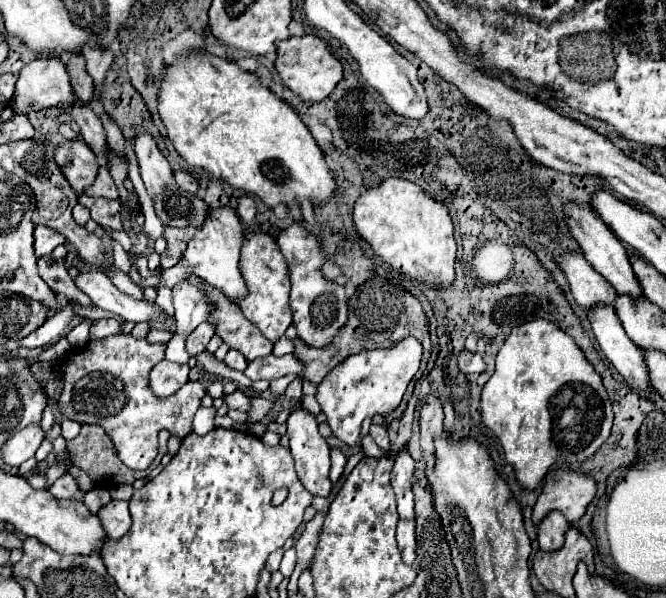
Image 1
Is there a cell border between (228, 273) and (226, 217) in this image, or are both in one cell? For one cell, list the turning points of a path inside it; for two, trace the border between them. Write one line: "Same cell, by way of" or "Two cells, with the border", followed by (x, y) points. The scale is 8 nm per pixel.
Same cell, by way of (227, 245)

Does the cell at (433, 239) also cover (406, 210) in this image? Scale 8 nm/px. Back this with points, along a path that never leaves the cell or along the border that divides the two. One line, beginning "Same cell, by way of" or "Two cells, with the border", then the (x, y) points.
Same cell, by way of (417, 224)

